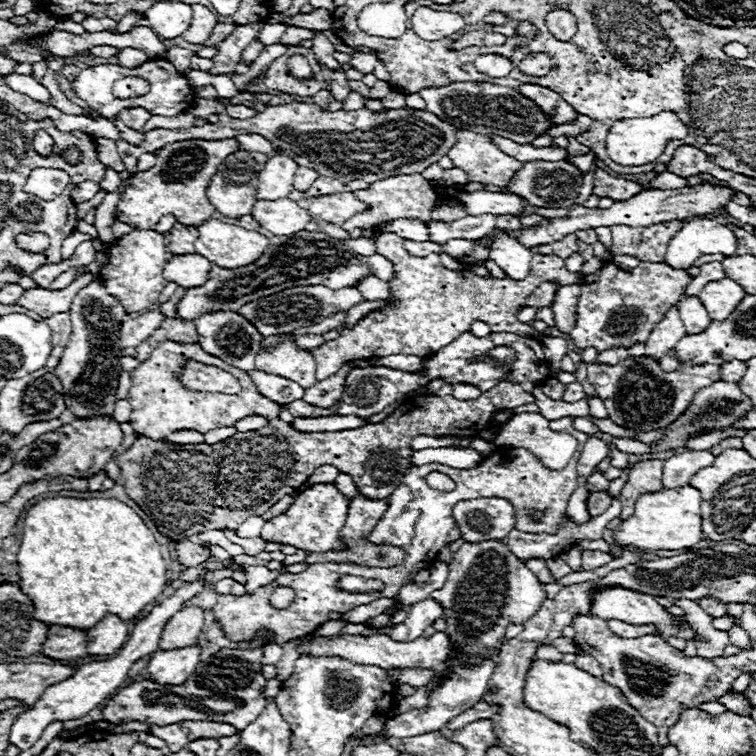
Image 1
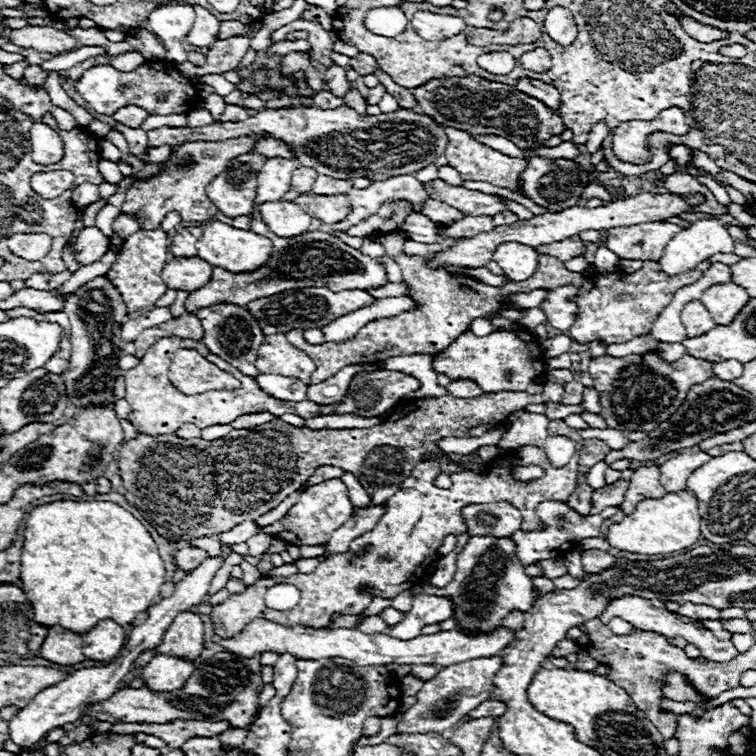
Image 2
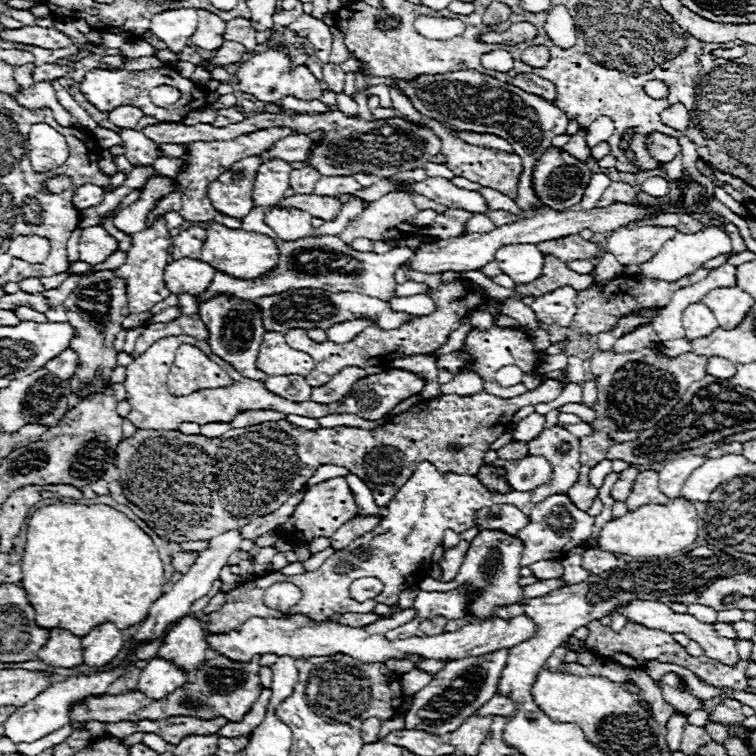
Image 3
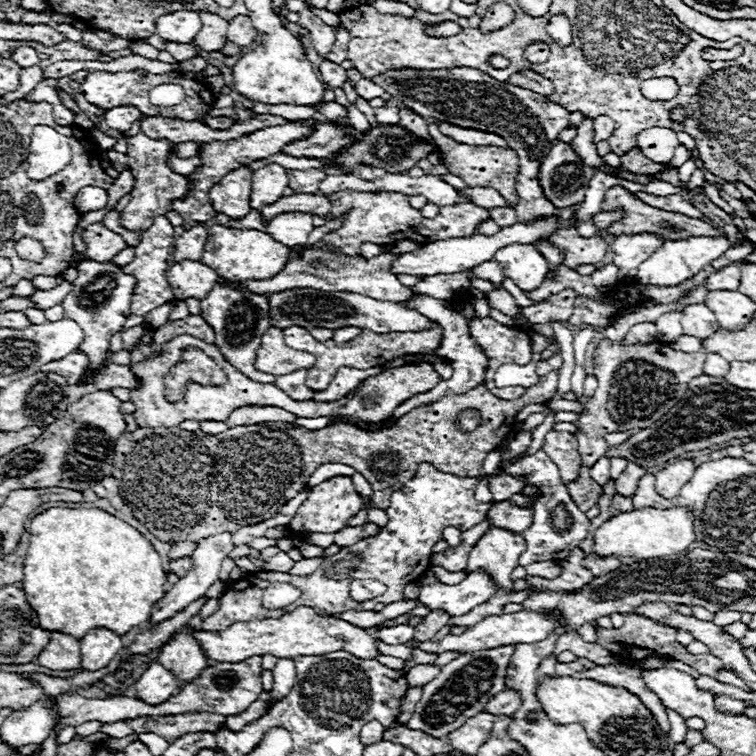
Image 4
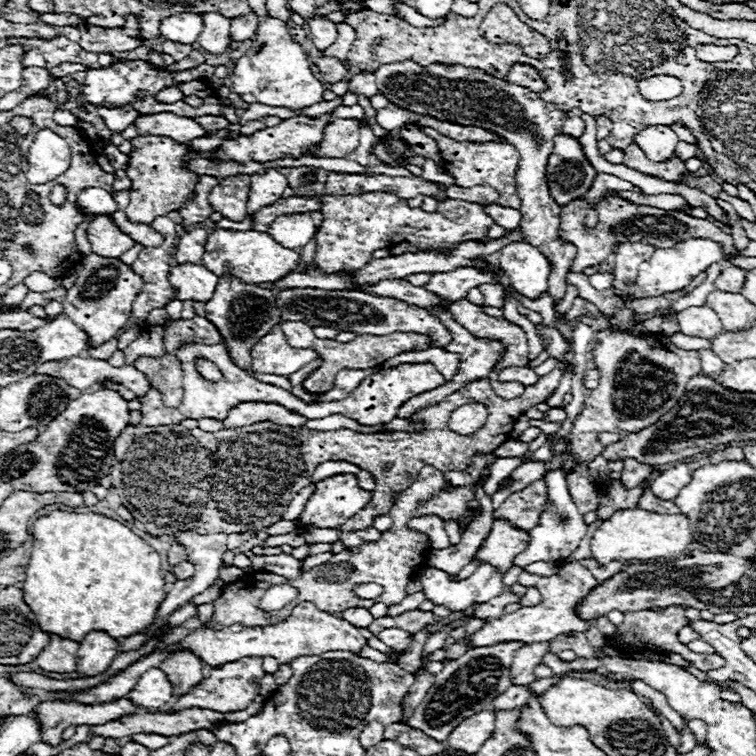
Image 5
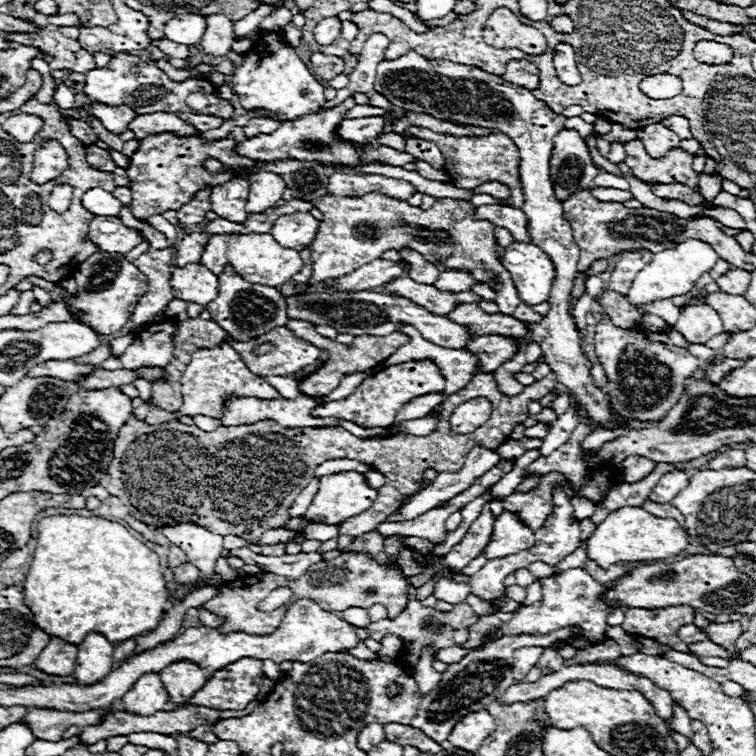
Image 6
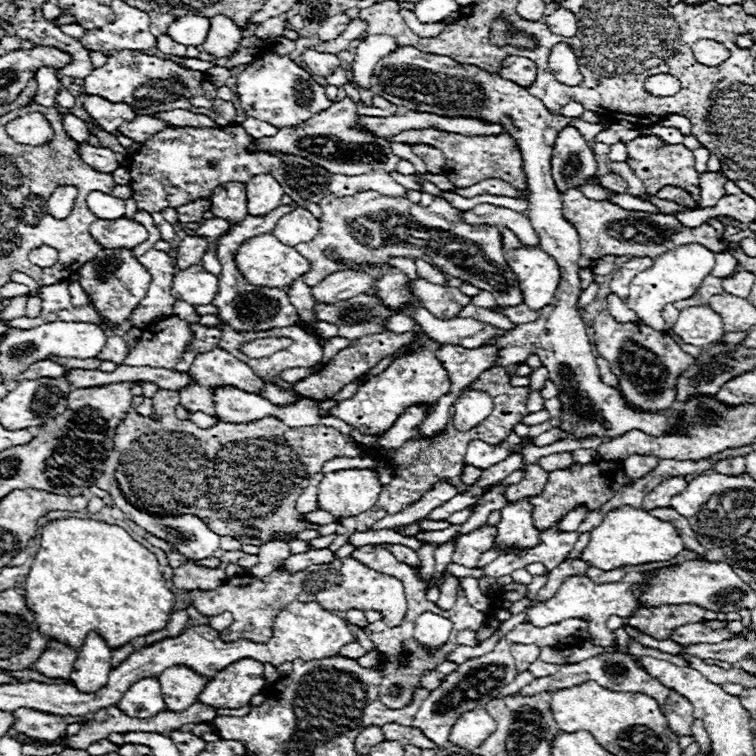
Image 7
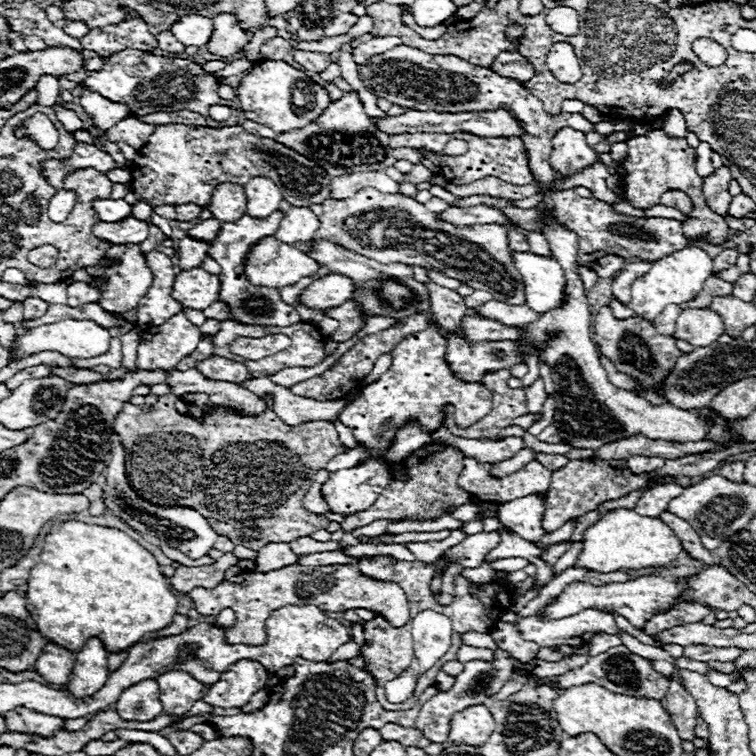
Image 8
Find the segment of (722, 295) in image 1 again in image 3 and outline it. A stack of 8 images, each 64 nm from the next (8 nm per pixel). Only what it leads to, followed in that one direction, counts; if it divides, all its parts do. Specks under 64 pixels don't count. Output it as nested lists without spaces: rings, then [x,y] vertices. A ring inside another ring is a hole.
[[[738,286],[732,288],[714,288],[700,302],[704,302],[716,316],[720,328],[734,328],[734,324],[742,322],[742,316],[754,304],[754,298],[748,296]]]

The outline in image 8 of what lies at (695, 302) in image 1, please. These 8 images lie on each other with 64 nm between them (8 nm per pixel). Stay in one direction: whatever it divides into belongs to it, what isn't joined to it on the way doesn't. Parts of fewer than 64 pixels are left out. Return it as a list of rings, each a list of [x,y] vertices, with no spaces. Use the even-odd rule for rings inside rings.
[[[688,308],[676,320],[674,338],[686,340],[692,346],[708,346],[724,334],[722,318],[710,308]]]

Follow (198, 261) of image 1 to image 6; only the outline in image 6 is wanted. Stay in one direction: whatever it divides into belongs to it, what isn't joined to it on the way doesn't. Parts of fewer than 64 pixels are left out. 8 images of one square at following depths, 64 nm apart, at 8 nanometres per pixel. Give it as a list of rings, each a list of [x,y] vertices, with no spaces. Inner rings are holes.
[[[188,264],[184,268],[174,268],[170,286],[174,288],[174,298],[206,306],[216,298],[218,276],[202,264]]]

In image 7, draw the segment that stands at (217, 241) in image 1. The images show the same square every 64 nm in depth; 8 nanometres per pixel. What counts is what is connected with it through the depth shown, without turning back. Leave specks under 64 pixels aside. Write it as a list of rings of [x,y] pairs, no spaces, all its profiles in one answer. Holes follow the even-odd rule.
[[[262,234],[262,236],[254,236],[250,240],[244,240],[240,244],[240,248],[234,252],[234,262],[250,284],[268,286],[268,288],[290,286],[298,276],[302,276],[310,270],[310,262],[304,256],[300,256],[296,252],[296,248],[280,244],[272,234]],[[216,244],[214,246],[210,246],[206,252],[204,252],[204,256],[202,256],[202,262],[200,262],[208,272],[214,272],[216,276],[220,274],[220,268],[222,268],[222,264],[220,264],[220,260],[218,260],[218,256],[216,256]]]

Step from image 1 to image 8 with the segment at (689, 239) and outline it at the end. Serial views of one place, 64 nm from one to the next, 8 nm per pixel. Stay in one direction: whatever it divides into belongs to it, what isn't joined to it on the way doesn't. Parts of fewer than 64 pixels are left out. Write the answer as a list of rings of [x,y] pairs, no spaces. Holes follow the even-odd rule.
[[[688,246],[682,250],[676,250],[656,262],[652,262],[652,270],[644,276],[636,278],[632,284],[632,300],[630,308],[636,312],[636,316],[654,320],[668,304],[682,304],[688,300],[694,300],[698,292],[704,286],[704,280],[712,276],[712,258],[698,246]]]

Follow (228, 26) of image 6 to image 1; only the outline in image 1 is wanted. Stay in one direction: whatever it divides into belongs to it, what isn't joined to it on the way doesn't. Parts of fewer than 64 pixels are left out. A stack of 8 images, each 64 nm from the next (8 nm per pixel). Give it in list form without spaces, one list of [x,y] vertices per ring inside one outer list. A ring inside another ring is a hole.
[[[192,4],[192,24],[190,28],[182,34],[182,38],[186,42],[192,42],[192,44],[202,44],[214,30],[216,26],[216,16],[214,12],[210,12],[206,6],[202,4]]]

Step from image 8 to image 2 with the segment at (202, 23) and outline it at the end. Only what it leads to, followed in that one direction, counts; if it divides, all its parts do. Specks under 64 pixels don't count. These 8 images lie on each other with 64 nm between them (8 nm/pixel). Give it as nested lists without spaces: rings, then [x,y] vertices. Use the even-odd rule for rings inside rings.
[[[176,4],[176,6],[158,6],[148,16],[148,30],[154,32],[166,46],[166,60],[170,60],[174,66],[187,60],[187,51],[182,46],[182,40],[186,32],[190,32],[192,24],[196,20],[194,8],[188,4]]]

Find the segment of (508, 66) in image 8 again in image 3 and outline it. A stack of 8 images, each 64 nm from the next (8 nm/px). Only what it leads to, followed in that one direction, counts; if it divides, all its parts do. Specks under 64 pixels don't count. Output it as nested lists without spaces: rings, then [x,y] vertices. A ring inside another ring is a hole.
[[[522,74],[522,76],[516,76],[512,82],[518,88],[522,88],[524,92],[542,96],[548,102],[554,102],[556,100],[556,86],[552,82],[540,78],[540,76],[536,76],[536,74]]]

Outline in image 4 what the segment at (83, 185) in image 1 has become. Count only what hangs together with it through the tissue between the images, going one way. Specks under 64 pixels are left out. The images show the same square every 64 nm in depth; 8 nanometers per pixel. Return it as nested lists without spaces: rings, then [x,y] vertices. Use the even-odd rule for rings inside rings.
[[[86,186],[86,188],[80,188],[76,198],[74,198],[74,206],[80,210],[80,212],[90,212],[90,210],[100,210],[106,206],[106,190],[104,188],[98,188],[98,186]]]

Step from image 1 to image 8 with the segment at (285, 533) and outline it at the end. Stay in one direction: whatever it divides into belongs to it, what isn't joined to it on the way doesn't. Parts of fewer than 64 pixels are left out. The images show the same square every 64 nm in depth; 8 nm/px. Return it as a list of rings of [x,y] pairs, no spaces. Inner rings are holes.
[[[378,456],[352,470],[330,472],[328,480],[322,484],[322,496],[332,512],[350,516],[372,506],[378,494],[388,486],[388,480],[386,462]]]

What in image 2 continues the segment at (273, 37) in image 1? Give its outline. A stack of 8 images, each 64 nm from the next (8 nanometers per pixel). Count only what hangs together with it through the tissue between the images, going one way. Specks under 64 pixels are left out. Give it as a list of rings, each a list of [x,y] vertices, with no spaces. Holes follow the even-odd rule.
[[[294,20],[288,25],[279,28],[272,34],[272,42],[279,42],[285,38],[285,35],[292,30],[306,30],[308,32],[308,42],[312,46],[314,58],[324,64],[324,66],[332,66],[332,44],[334,40],[330,38],[330,32],[326,32],[320,24],[316,22],[308,22],[308,20]]]

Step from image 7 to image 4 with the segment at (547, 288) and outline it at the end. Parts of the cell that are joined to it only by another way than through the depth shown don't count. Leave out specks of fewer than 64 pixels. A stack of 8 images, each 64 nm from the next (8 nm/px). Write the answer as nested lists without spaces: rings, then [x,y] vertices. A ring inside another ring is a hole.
[[[510,244],[500,248],[494,260],[500,264],[504,276],[508,276],[520,290],[536,288],[548,272],[546,258],[532,244]]]

